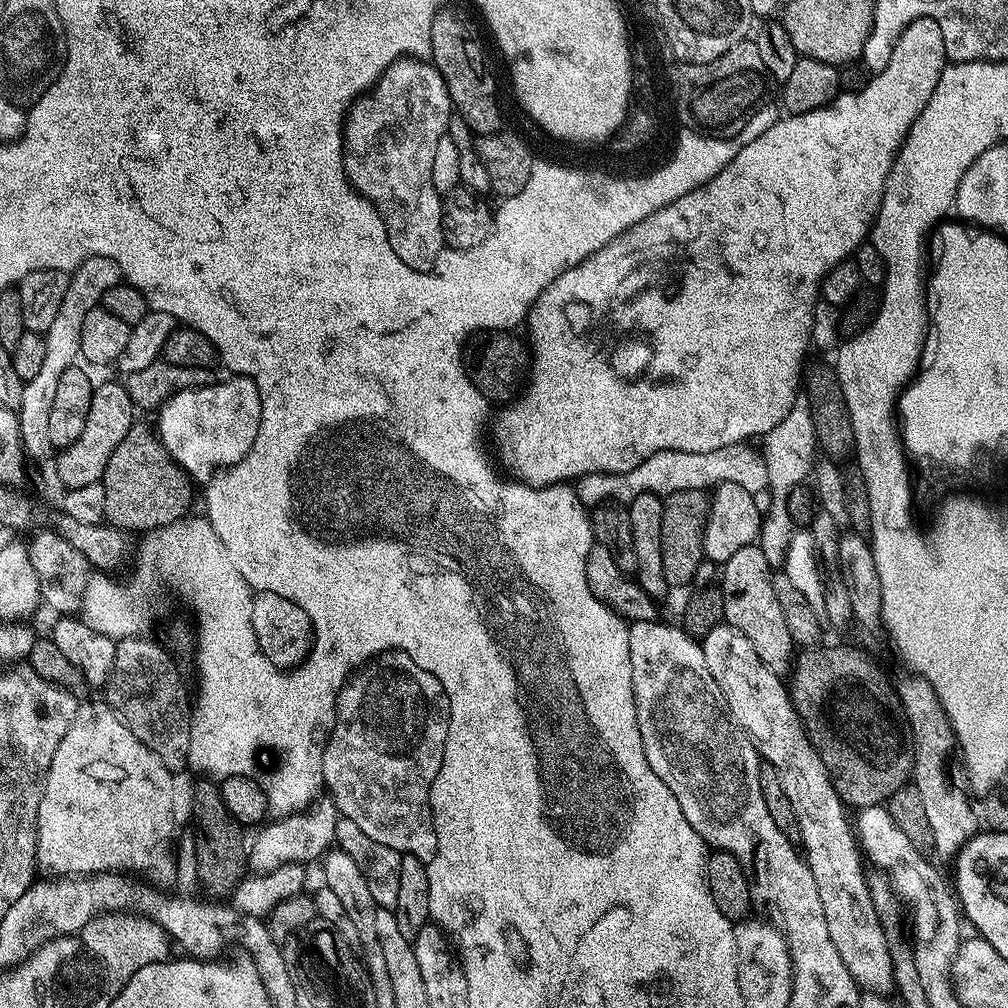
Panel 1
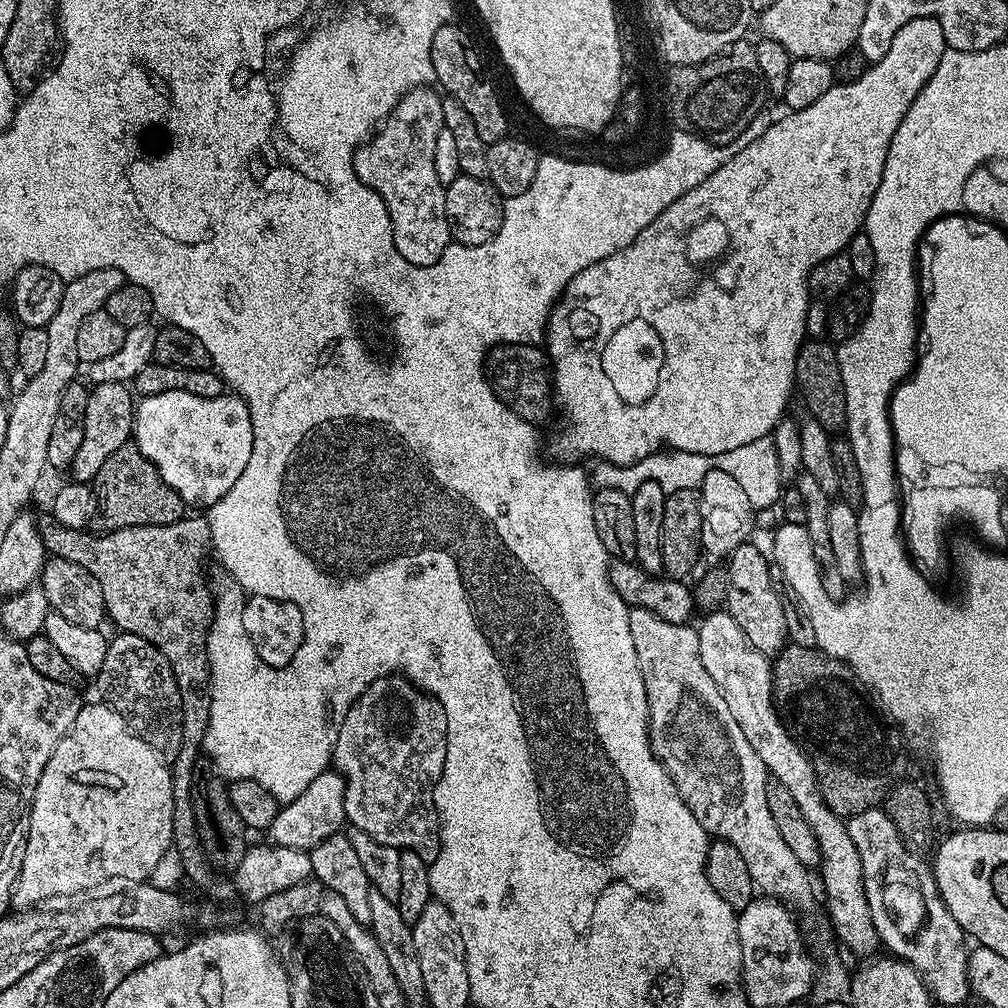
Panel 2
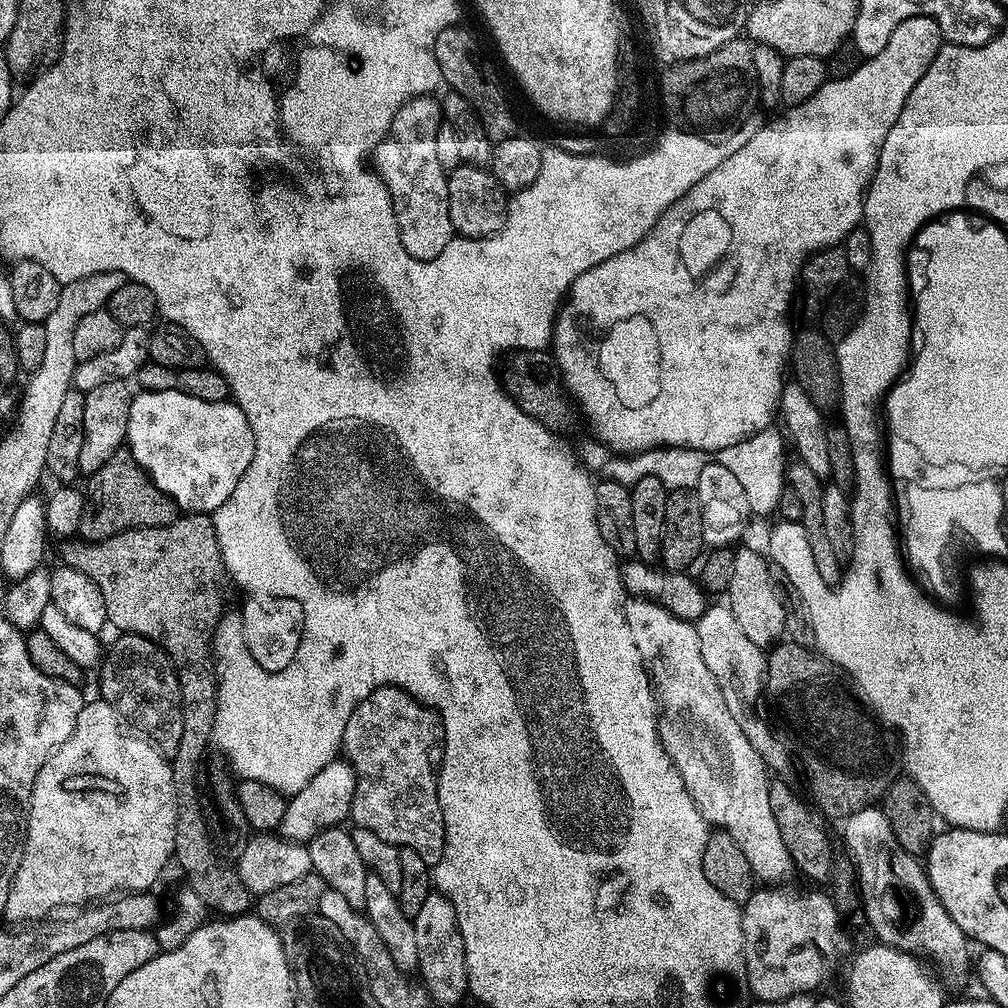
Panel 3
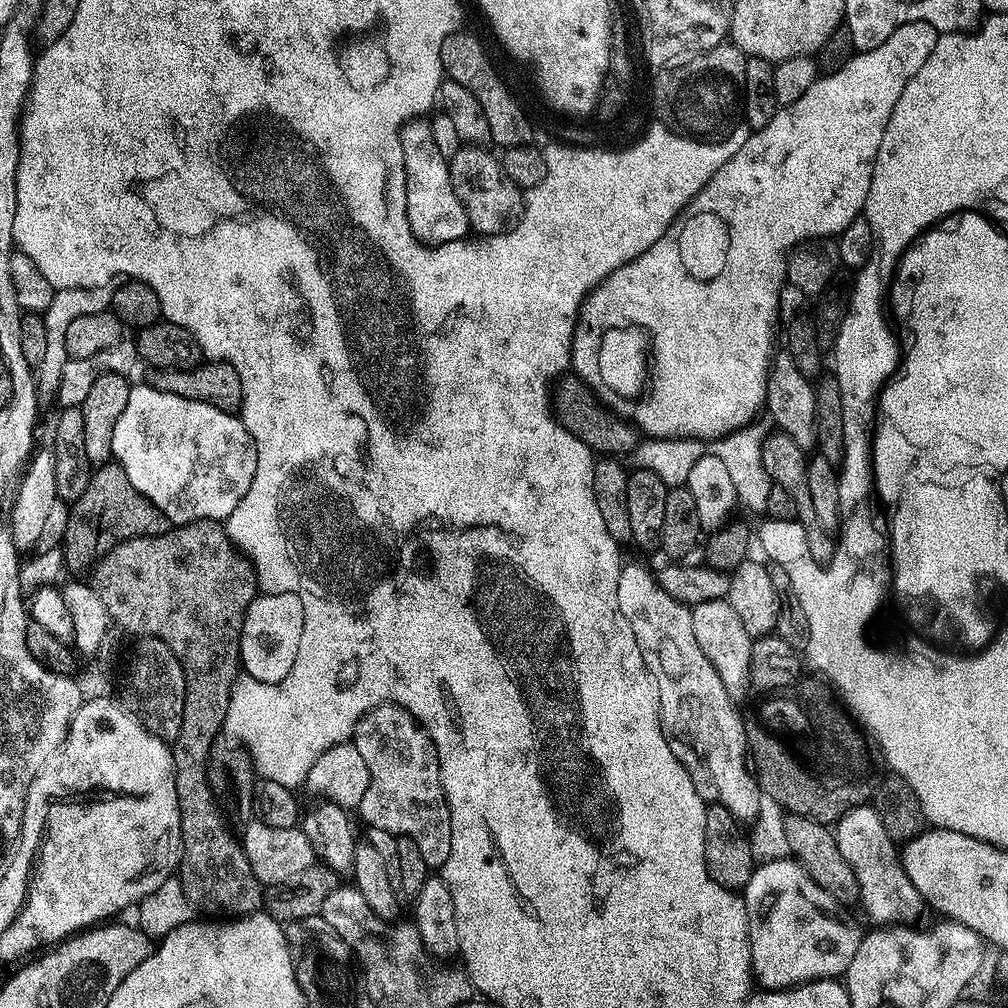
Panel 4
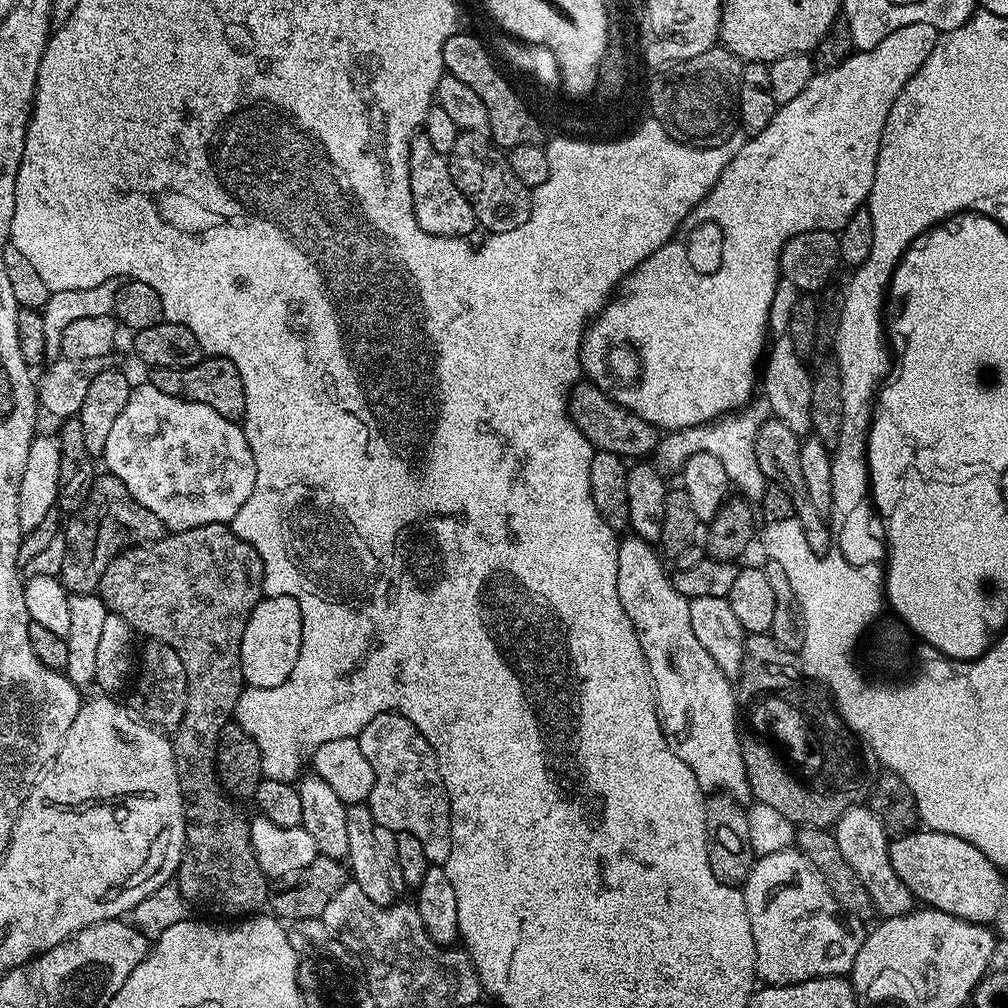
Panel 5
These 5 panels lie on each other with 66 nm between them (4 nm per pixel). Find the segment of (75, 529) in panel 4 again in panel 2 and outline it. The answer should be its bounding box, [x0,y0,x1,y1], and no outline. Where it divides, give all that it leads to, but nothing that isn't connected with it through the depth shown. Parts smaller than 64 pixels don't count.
[91,443,186,533]

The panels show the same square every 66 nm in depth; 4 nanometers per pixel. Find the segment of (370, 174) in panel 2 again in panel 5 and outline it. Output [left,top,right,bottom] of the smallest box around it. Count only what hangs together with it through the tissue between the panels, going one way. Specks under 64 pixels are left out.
[410,134,477,237]

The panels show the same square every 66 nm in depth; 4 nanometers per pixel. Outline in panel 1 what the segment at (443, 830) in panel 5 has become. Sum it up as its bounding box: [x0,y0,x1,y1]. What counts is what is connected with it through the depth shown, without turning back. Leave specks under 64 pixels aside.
[322,663,448,862]

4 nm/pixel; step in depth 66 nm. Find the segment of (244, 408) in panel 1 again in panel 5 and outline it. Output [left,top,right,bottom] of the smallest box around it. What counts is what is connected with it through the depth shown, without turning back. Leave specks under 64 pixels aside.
[102,382,258,532]

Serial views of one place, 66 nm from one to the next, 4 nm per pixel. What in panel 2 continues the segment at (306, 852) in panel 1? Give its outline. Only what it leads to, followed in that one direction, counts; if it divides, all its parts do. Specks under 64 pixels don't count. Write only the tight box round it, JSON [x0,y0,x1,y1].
[266,770,345,850]

